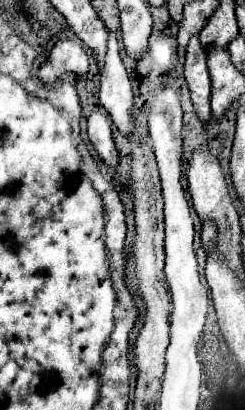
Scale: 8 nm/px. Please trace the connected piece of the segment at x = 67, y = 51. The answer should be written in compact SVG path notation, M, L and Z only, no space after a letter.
M61 39L49 53L49 61L39 69L43 83L53 83L63 75L85 75L91 51L79 39Z

